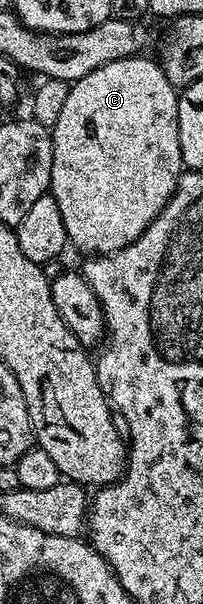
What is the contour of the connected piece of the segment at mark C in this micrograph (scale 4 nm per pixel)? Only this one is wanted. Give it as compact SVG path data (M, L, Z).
M146 55L130 56L121 58L117 62L109 62L93 74L85 74L85 78L74 81L69 90L69 98L65 98L65 107L57 118L55 127L51 129L51 141L53 142L53 170L51 171L50 196L55 199L57 206L61 209L61 218L65 218L65 230L68 241L75 244L83 254L106 254L117 248L129 246L150 226L161 214L161 210L171 200L175 188L179 184L179 177L185 169L181 158L181 142L177 130L177 106L179 105L179 92L169 82L169 78L163 73L162 63L146 60Z

